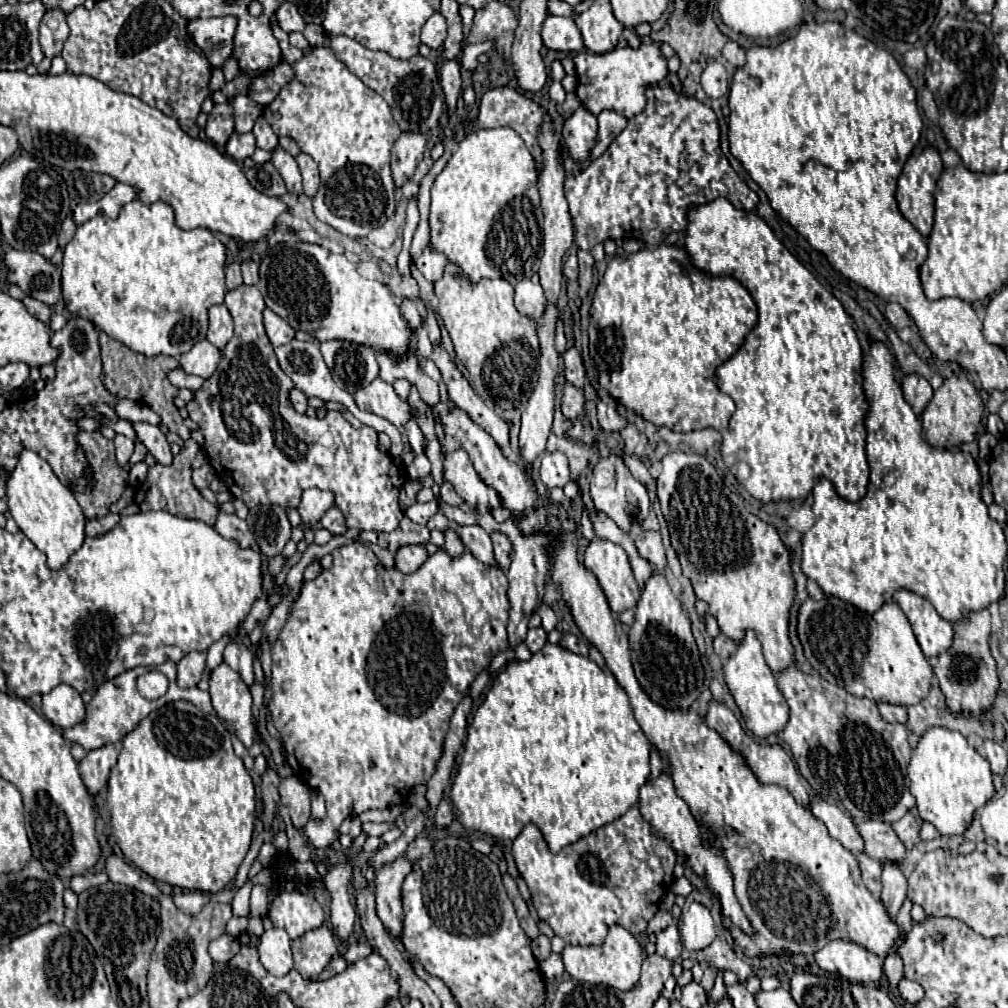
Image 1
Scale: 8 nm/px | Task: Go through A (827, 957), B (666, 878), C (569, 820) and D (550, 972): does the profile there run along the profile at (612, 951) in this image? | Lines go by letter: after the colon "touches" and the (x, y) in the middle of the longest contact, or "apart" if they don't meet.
A: apart
B: touches (605, 937)
C: apart
D: touches (563, 965)

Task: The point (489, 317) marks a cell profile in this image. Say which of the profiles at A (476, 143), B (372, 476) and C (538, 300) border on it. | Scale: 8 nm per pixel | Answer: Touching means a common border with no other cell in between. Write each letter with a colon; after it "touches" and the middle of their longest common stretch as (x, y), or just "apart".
A: touches (481, 279)
B: apart
C: touches (519, 311)

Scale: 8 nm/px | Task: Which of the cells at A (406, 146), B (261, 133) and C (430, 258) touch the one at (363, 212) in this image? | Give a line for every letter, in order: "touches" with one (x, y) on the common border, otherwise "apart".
A: touches (390, 164)
B: touches (270, 126)
C: apart

